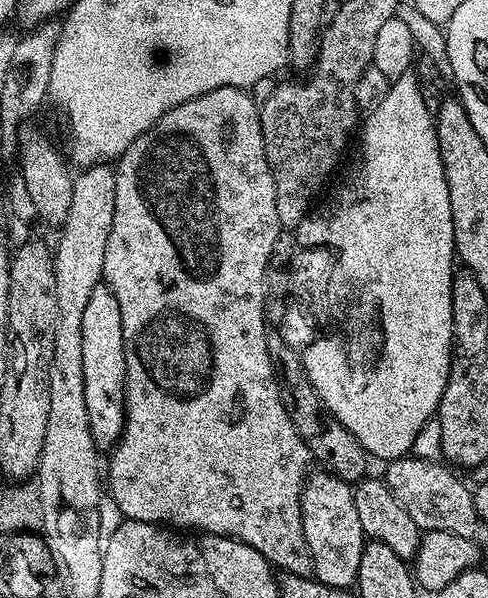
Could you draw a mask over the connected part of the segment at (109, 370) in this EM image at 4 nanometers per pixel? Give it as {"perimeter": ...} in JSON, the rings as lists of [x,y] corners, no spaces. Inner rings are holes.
{"perimeter":[[[99,285],[92,289],[88,305],[84,305],[82,322],[82,368],[84,369],[84,405],[88,405],[88,425],[99,449],[113,448],[126,427],[126,342],[122,340],[122,314],[110,288]]]}

